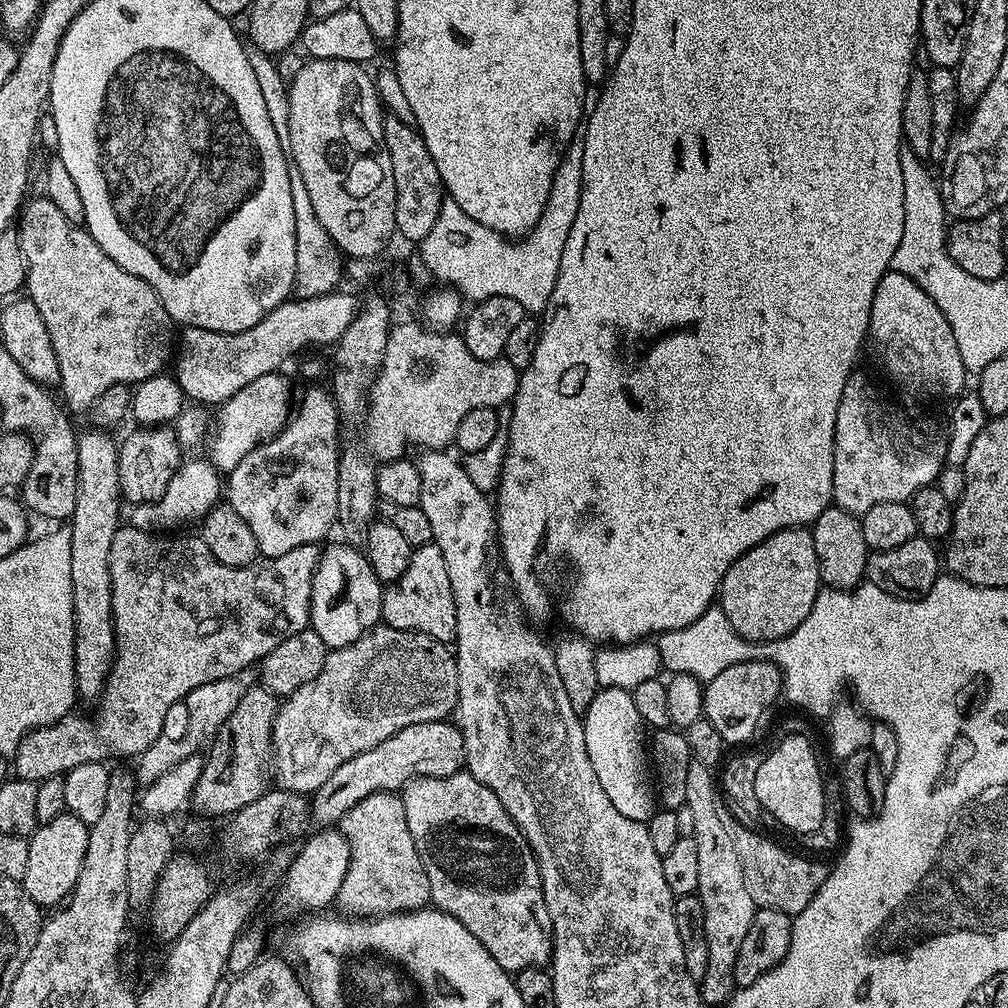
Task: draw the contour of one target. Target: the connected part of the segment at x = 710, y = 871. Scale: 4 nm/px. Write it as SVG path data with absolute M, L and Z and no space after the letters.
M695 762L686 773L686 806L690 806L694 818L692 841L698 846L698 886L695 895L702 902L704 929L706 930L706 974L698 981L700 999L705 1005L722 1006L737 986L734 982L734 961L738 950L750 930L757 906L746 890L746 878L742 874L742 862L738 862L738 850L726 834L725 815L720 814L721 793L718 791L718 780L713 769Z

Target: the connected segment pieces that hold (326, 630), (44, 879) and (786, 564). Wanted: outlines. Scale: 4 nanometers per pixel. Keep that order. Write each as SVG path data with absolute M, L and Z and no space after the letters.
M347 542L325 547L316 563L310 590L310 627L330 650L358 642L362 634L381 623L384 588L374 574L368 557Z
M65 810L58 818L39 825L36 831L27 837L30 859L26 861L28 869L22 883L26 894L34 903L41 906L56 903L59 905L71 897L78 882L78 870L82 870L82 858L86 858L88 830L89 825Z
M807 527L787 528L770 538L766 538L758 546L754 546L730 570L726 570L724 580L720 583L718 607L724 611L730 626L744 640L752 640L756 644L767 644L769 640L777 640L803 622L806 614L814 606L816 596L822 591L820 571L818 570L818 554L814 554L814 538Z

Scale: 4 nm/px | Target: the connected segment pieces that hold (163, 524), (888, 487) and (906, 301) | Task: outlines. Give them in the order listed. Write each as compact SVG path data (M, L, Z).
M185 461L174 473L166 492L156 502L135 505L130 511L131 527L143 532L178 530L180 526L198 524L205 514L219 503L222 496L222 478L211 461Z
M854 374L846 382L846 390L842 390L842 402L838 402L838 422L836 423L836 433L834 434L834 490L832 498L835 507L846 510L853 514L863 514L870 510L870 506L878 506L878 502L908 502L912 495L918 490L935 485L938 474L946 466L948 459L948 434L943 427L935 428L932 424L927 424L924 420L911 420L908 416L903 416L898 409L886 401L880 400L878 393L872 389L872 384L866 377Z
M889 270L878 282L878 290L874 290L874 302L870 306L870 322L868 335L871 343L880 347L880 356L884 359L884 368L900 384L913 388L916 392L929 392L932 396L949 396L955 398L965 391L966 373L962 366L962 354L958 354L958 342L954 342L954 330L950 330L950 322L946 322L946 314L934 306L934 298L922 290L906 274L898 274Z

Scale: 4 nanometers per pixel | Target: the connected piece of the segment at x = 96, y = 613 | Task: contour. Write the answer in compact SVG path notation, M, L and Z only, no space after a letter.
M91 430L92 432L80 432L76 438L76 449L78 450L78 486L76 487L76 501L74 510L70 517L72 530L72 546L70 552L70 580L74 586L74 618L76 619L76 637L74 638L74 662L76 663L76 694L81 701L92 700L104 695L104 686L108 682L108 672L112 668L112 660L116 656L116 631L112 621L112 583L110 582L110 542L114 542L116 529L121 527L120 504L122 497L119 486L119 458L117 441L111 440L109 433L104 430Z

